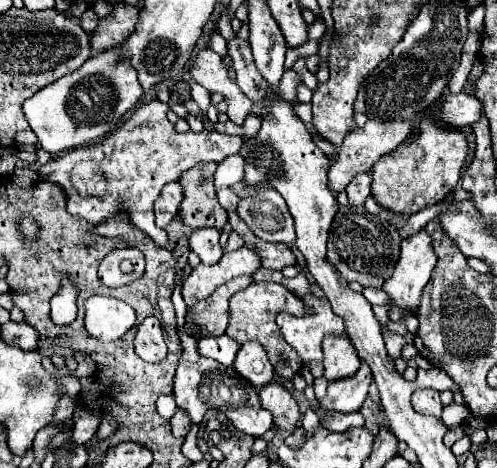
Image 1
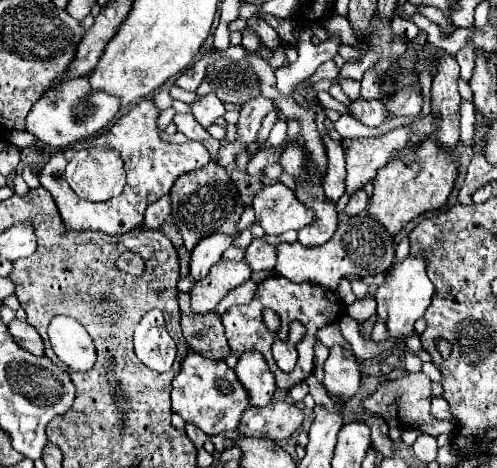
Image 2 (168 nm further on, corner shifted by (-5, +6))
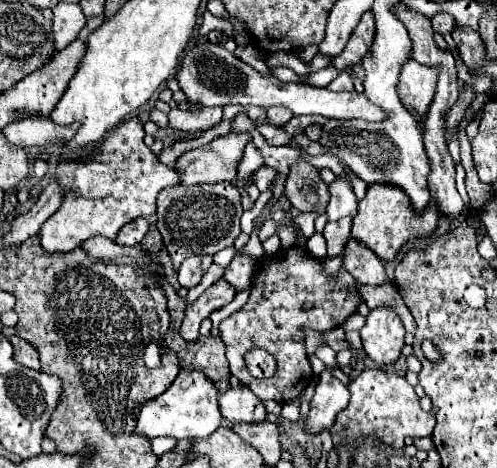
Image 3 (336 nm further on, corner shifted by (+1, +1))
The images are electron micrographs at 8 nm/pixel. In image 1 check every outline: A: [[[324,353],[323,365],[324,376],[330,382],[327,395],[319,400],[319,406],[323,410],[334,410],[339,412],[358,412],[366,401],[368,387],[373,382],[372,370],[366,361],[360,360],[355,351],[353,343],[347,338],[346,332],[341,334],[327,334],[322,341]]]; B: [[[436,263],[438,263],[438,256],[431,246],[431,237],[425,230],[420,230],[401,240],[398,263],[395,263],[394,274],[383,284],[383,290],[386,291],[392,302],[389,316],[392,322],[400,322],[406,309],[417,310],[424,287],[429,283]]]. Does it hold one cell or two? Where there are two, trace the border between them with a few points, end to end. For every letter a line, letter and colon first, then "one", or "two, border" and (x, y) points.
A: two, border (360, 360), (359, 366), (351, 375), (330, 382)
B: one

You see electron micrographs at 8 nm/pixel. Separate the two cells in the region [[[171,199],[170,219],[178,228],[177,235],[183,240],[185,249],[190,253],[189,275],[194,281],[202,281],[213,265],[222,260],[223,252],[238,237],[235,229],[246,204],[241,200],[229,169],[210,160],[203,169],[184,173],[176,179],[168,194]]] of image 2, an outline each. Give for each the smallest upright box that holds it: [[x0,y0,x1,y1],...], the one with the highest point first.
[[168,160,246,253],[189,233,234,281]]

